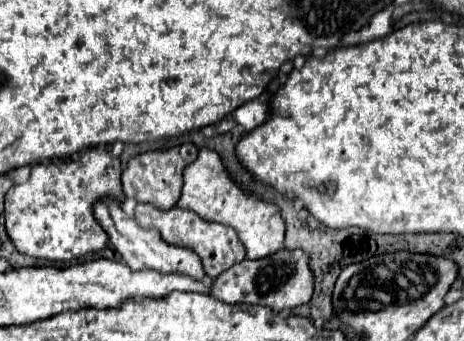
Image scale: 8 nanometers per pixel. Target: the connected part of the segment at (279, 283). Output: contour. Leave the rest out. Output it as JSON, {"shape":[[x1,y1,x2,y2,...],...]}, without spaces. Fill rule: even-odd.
{"shape":[[280,248,278,252,260,258,260,260,244,260,240,264,234,264,230,270,222,272,212,282,212,296,216,300,228,302,228,304,266,304,272,306,274,312,280,312,282,308,294,308,300,304,306,304,312,298,314,290,314,276,310,270,310,258,304,250,288,250]]}

